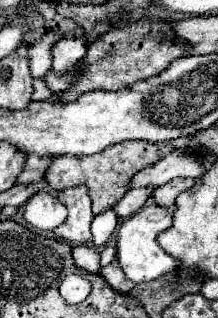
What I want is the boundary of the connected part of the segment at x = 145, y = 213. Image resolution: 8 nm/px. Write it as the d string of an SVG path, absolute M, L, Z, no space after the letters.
M151 203L151 205L145 205L135 215L131 215L129 219L125 219L125 223L119 227L117 243L115 243L117 261L119 261L125 277L131 279L133 283L153 281L153 279L177 269L177 261L157 245L157 235L171 227L171 217L173 217L173 213L169 209L163 209L163 207Z

